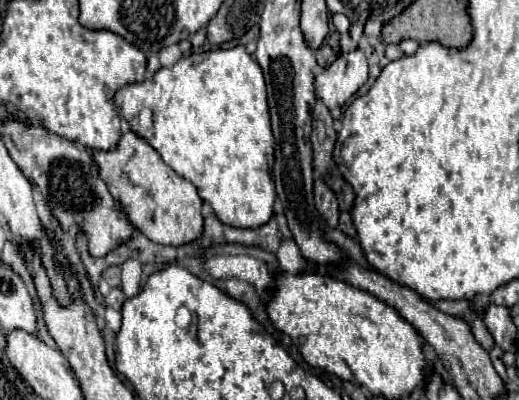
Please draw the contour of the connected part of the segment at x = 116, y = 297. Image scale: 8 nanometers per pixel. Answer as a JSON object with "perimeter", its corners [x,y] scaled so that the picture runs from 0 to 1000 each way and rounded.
{"perimeter":[[[216,723],[216,728],[208,733],[208,743],[204,743],[204,763],[216,768],[216,773],[224,773],[224,778],[231,778],[239,748],[243,748],[243,743],[239,743],[239,733],[235,733],[231,723]]]}

